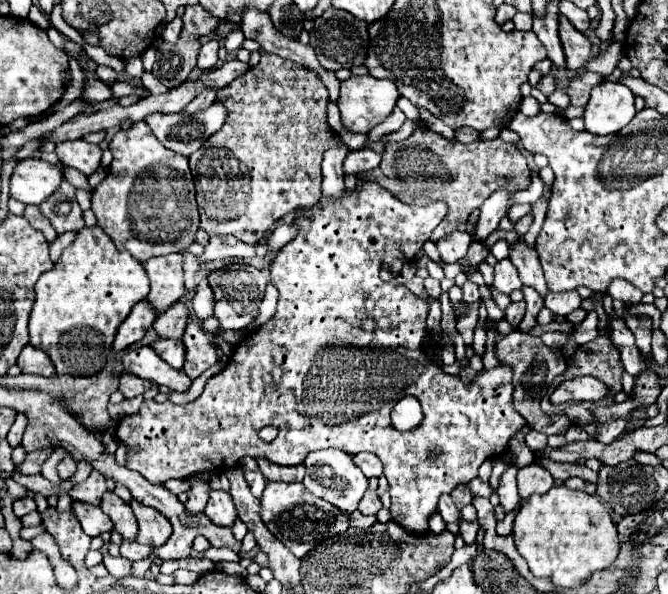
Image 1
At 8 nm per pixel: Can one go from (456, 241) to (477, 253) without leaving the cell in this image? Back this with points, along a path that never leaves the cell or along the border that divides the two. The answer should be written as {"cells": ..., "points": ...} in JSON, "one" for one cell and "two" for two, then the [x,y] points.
{"cells":"two","points":[[460,263],[460,261],[466,256],[469,246],[471,245],[471,242],[474,241]]}

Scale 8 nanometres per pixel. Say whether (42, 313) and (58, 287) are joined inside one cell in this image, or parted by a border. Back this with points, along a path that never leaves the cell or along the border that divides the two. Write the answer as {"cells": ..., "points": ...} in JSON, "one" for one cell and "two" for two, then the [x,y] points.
{"cells":"one","points":[[49,303]]}

